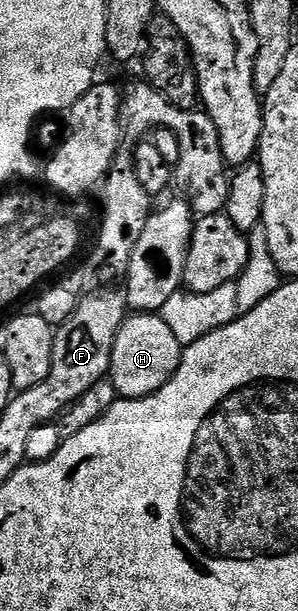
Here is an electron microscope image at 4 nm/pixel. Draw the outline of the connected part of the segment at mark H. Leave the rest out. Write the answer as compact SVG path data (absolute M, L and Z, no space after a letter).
M140 312L138 315L128 316L119 328L115 340L109 380L114 383L120 398L147 397L150 393L159 392L161 387L165 387L165 383L169 383L169 379L177 371L180 356L180 343L162 316L154 312Z

